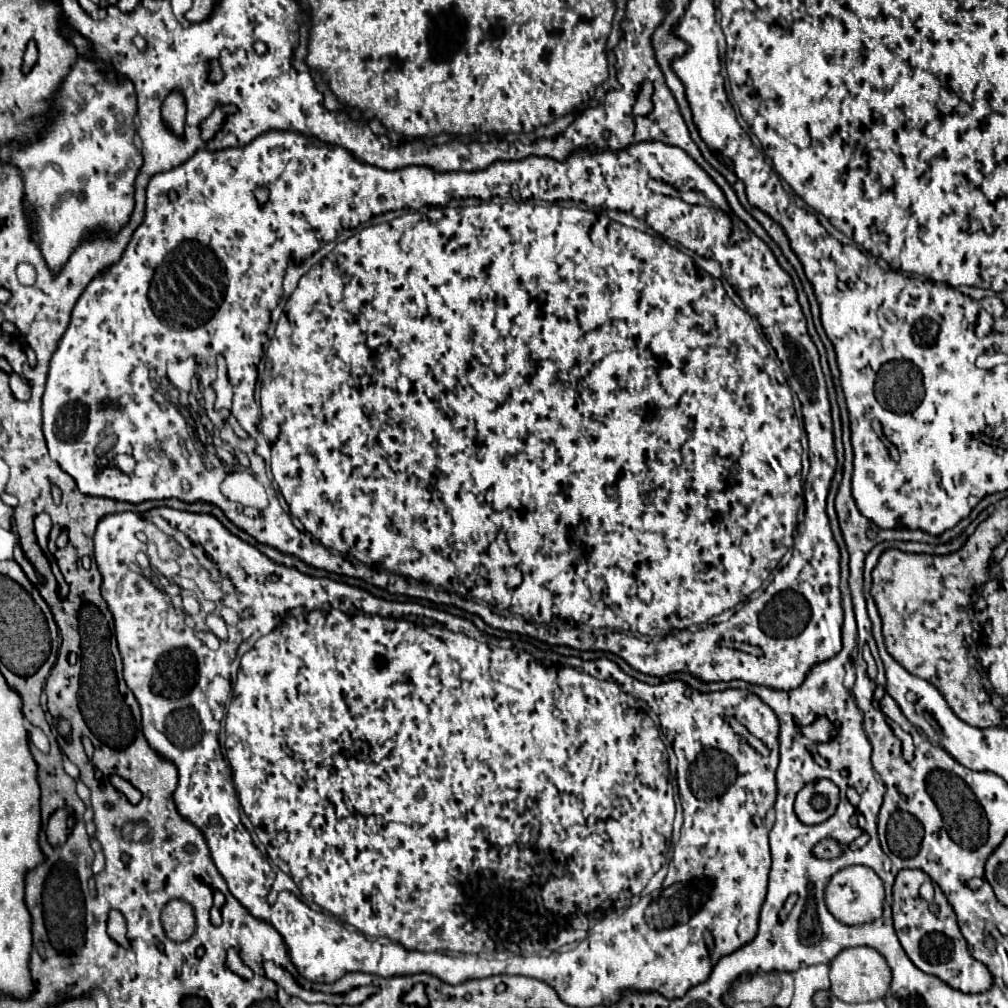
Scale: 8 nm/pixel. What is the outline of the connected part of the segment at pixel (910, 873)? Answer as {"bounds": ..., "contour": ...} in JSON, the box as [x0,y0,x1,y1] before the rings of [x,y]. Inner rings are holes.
{"bounds":[892,869,992,993],"contour":[[[902,869],[896,875],[894,887],[892,887],[892,917],[894,917],[894,929],[896,935],[910,957],[910,961],[924,973],[934,975],[942,979],[946,985],[952,989],[958,989],[962,993],[984,993],[992,987],[992,975],[982,965],[976,961],[968,947],[966,939],[962,937],[954,909],[942,895],[942,905],[936,901],[926,901],[920,897],[920,885],[926,881],[926,873],[920,869]]]}

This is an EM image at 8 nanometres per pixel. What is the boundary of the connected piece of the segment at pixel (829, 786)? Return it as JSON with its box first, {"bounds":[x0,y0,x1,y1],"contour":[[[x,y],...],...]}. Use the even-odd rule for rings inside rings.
{"bounds":[794,779,838,825],"contour":[[[818,779],[800,789],[794,811],[806,825],[816,825],[834,815],[838,805],[838,787],[828,779]]]}

